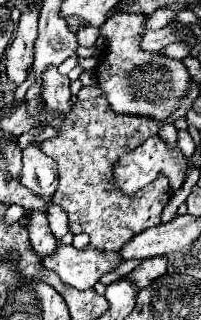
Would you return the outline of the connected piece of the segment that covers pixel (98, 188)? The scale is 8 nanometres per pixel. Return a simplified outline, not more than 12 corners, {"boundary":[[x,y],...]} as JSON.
{"boundary":[[104,96],[38,116],[58,164],[52,204],[72,234],[120,250],[160,224],[166,176],[112,192],[116,158],[163,124],[112,112]]}

